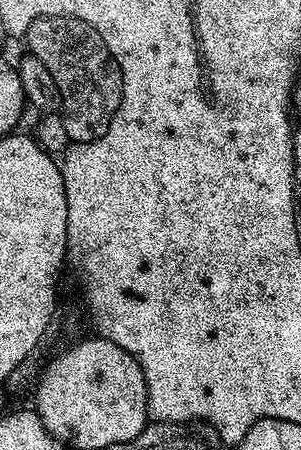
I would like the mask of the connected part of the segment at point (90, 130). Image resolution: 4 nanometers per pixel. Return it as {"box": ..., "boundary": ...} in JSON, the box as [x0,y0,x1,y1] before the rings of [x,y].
{"box":[25,17,122,142],"boundary":[[[37,17],[25,26],[28,53],[44,63],[59,91],[60,114],[71,142],[95,141],[108,131],[122,98],[122,72],[88,23],[75,17]]]}

